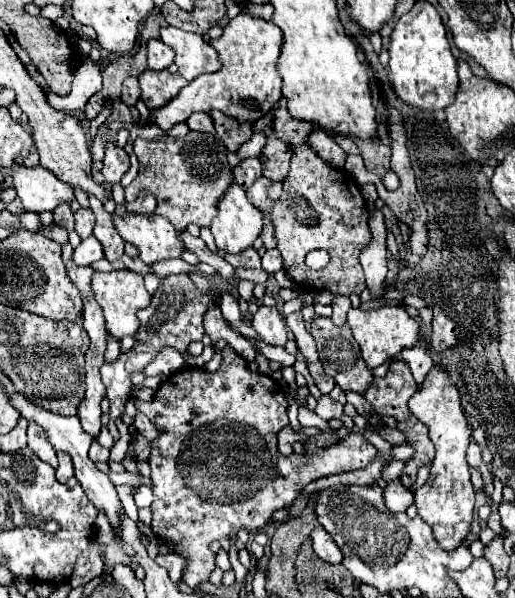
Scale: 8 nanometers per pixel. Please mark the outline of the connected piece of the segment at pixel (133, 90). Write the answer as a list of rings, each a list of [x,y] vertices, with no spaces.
[[[129,77],[125,83],[123,83],[123,95],[121,95],[121,101],[125,105],[135,105],[141,97],[141,89],[139,89],[139,83],[135,77]]]

